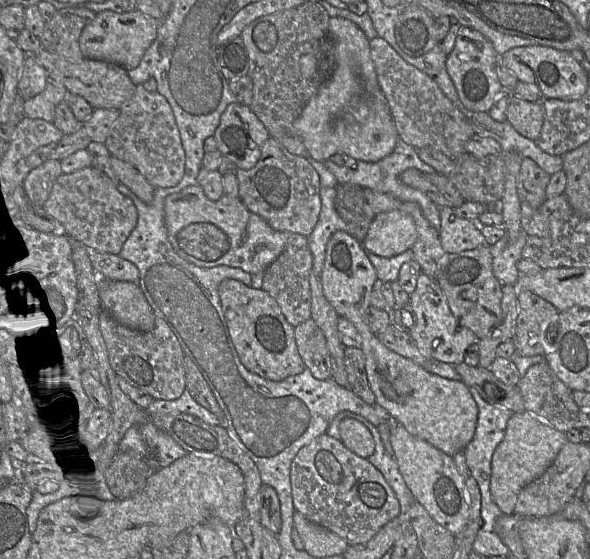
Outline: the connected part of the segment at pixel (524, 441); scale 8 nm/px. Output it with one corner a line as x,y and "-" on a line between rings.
526,410
513,413
507,422
504,438
494,450
491,461
491,496
503,514
514,514
520,491
547,470
567,441
564,432
556,430
537,415

